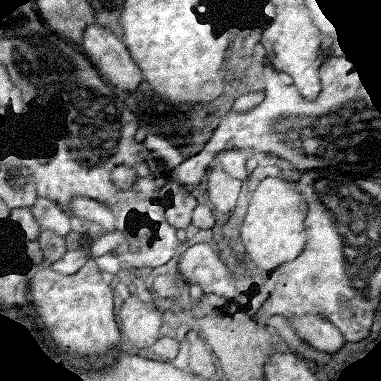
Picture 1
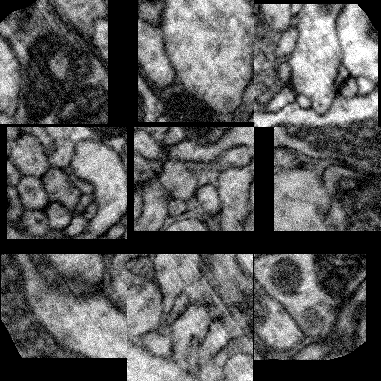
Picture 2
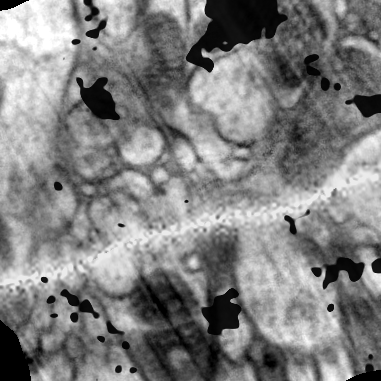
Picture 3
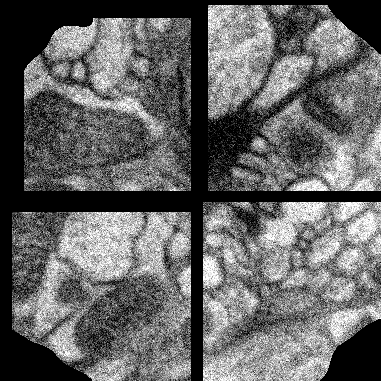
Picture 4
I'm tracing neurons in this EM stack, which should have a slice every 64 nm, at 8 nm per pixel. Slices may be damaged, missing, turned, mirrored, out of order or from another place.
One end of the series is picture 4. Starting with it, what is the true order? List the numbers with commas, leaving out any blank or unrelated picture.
4, 3, 2, 1

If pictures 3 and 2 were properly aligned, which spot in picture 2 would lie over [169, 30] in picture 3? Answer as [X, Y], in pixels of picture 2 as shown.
[259, 307]

